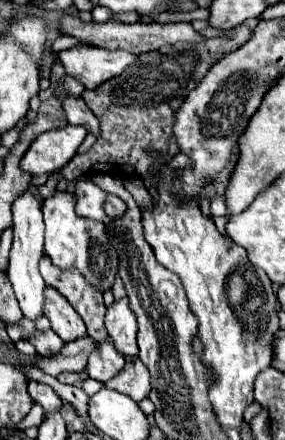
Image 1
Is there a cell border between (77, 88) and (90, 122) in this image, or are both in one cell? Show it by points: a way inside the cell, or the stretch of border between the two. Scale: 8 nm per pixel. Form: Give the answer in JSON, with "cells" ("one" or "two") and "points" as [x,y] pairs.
{"cells":"two","points":[[62,79],[62,85],[65,94],[68,94],[73,98],[78,98],[82,96]]}

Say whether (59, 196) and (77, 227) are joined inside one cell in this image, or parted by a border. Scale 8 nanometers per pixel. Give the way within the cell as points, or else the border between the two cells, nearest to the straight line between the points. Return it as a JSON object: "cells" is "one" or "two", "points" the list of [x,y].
{"cells":"one","points":[[70,220],[74,228]]}

